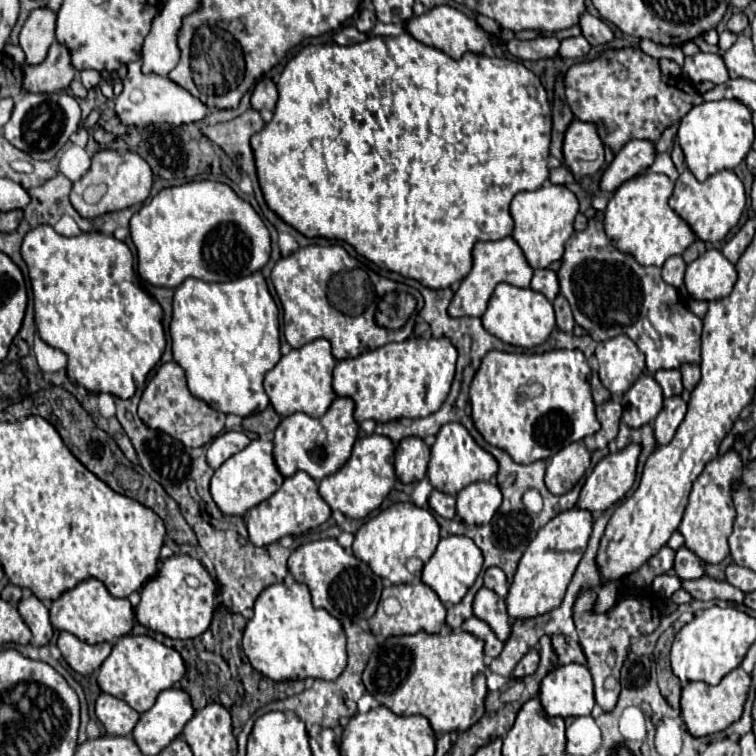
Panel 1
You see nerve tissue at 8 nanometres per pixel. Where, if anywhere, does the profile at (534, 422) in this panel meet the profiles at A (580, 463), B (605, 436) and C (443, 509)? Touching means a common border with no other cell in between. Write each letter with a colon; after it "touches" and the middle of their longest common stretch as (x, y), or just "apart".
A: touches (562, 448)
B: touches (599, 424)
C: apart

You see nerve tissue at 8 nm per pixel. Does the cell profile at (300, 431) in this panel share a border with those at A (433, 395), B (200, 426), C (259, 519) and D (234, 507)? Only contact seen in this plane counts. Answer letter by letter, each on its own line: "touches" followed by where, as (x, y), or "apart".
A: touches (353, 407)
B: apart
C: touches (305, 472)
D: touches (274, 459)

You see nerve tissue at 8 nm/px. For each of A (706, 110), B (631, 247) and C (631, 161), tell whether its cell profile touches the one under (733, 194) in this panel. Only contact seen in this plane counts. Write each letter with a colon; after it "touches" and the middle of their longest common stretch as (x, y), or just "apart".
A: touches (709, 175)
B: touches (676, 212)
C: apart

